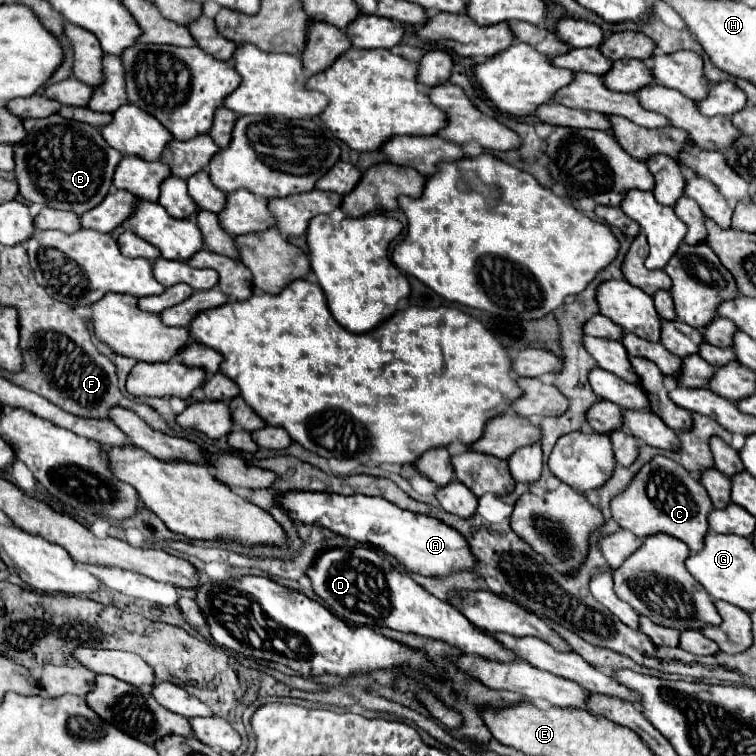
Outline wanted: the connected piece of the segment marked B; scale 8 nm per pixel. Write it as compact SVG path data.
M53 114L49 118L25 120L25 130L27 138L15 144L13 150L19 194L27 202L71 210L79 216L103 202L109 192L113 172L123 156L115 148L105 146L97 128Z

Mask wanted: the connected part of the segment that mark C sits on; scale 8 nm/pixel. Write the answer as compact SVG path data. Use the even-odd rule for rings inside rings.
M655 456L649 464L645 464L629 488L611 500L613 518L621 528L631 530L639 538L659 532L669 534L683 540L691 552L699 552L703 548L705 532L709 532L707 516L711 510L713 504L701 482L695 480L681 464L665 456Z

